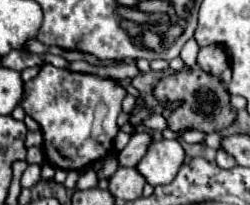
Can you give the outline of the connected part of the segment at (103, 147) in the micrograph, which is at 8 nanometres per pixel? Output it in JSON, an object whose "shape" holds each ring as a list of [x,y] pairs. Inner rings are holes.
{"shape":[[[43,64],[41,72],[33,80],[23,84],[23,90],[25,92],[21,106],[25,114],[41,126],[43,152],[51,166],[61,170],[81,170],[109,156],[109,152],[113,150],[113,140],[119,132],[117,116],[121,114],[121,104],[127,96],[127,90],[113,78]],[[99,102],[107,106],[101,120],[97,120]]]}

